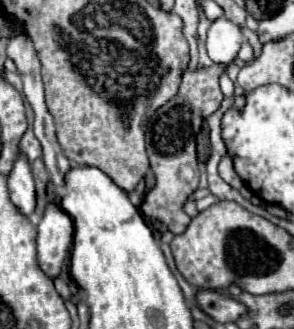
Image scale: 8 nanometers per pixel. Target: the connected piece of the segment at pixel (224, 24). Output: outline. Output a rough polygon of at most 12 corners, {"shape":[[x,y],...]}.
{"shape":[[227,18],[207,30],[207,54],[229,64],[243,44],[241,30]]}

